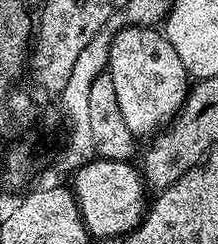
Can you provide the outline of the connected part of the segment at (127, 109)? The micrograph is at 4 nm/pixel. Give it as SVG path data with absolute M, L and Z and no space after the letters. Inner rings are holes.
M123 25L111 39L111 48L107 51L106 70L113 77L113 85L117 92L117 102L121 108L121 117L125 117L125 125L137 137L151 137L160 129L168 126L175 114L183 108L183 102L189 90L189 76L185 65L181 65L181 57L177 57L177 49L169 45L166 34L154 27L135 27Z

